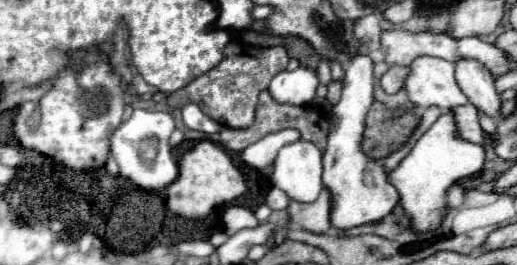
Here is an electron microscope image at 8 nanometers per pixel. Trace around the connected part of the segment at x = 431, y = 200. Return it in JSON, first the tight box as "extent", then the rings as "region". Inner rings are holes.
{"extent":[389,111,485,233],"region":[[[445,111],[435,125],[421,135],[409,155],[389,173],[389,183],[399,193],[399,203],[409,217],[413,233],[429,233],[441,227],[447,213],[447,191],[457,181],[477,175],[485,163],[485,149],[459,137],[453,111]]]}

